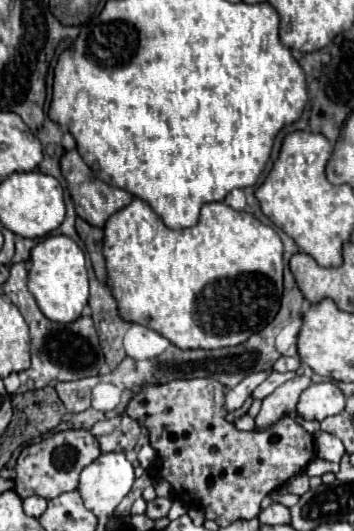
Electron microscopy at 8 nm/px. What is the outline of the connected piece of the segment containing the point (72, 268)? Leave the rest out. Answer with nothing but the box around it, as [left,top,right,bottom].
[28,235,88,321]

